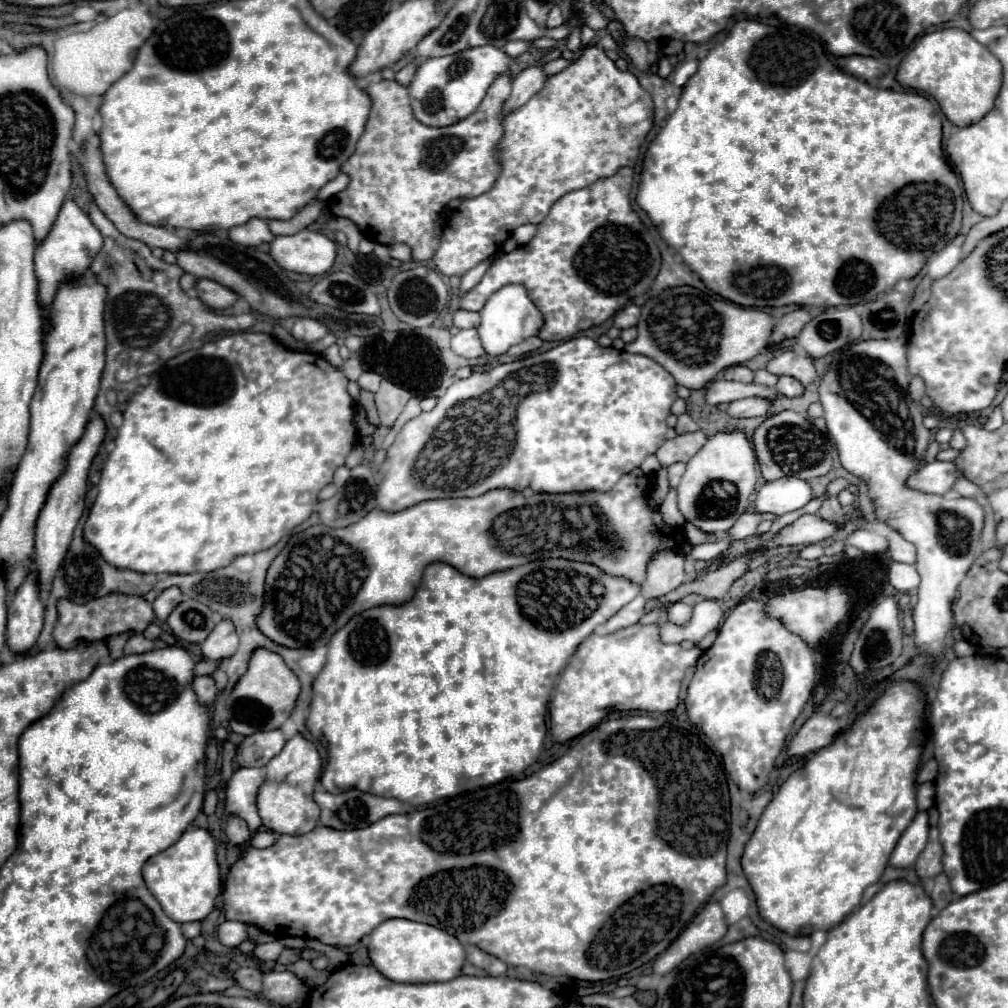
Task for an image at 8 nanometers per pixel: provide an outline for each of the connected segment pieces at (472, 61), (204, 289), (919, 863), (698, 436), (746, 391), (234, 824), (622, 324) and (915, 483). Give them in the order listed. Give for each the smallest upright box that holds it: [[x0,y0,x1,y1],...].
[[408,46,510,126],[196,278,240,310],[916,826,944,880],[656,430,706,466],[706,380,778,406],[226,820,250,848],[614,304,640,330],[908,462,960,494]]

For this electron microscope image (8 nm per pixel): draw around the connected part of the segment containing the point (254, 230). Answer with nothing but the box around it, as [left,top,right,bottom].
[230,218,274,246]

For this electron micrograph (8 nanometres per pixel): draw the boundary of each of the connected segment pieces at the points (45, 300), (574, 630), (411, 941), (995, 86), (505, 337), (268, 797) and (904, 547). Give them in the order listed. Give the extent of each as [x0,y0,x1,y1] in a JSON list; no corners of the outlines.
[[36,200,102,314],[291,558,640,807],[368,920,464,984],[896,27,1002,126],[478,284,544,356],[258,734,322,836],[888,532,916,564]]

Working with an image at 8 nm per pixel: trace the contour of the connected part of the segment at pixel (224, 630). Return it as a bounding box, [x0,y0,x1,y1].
[200,620,238,660]

